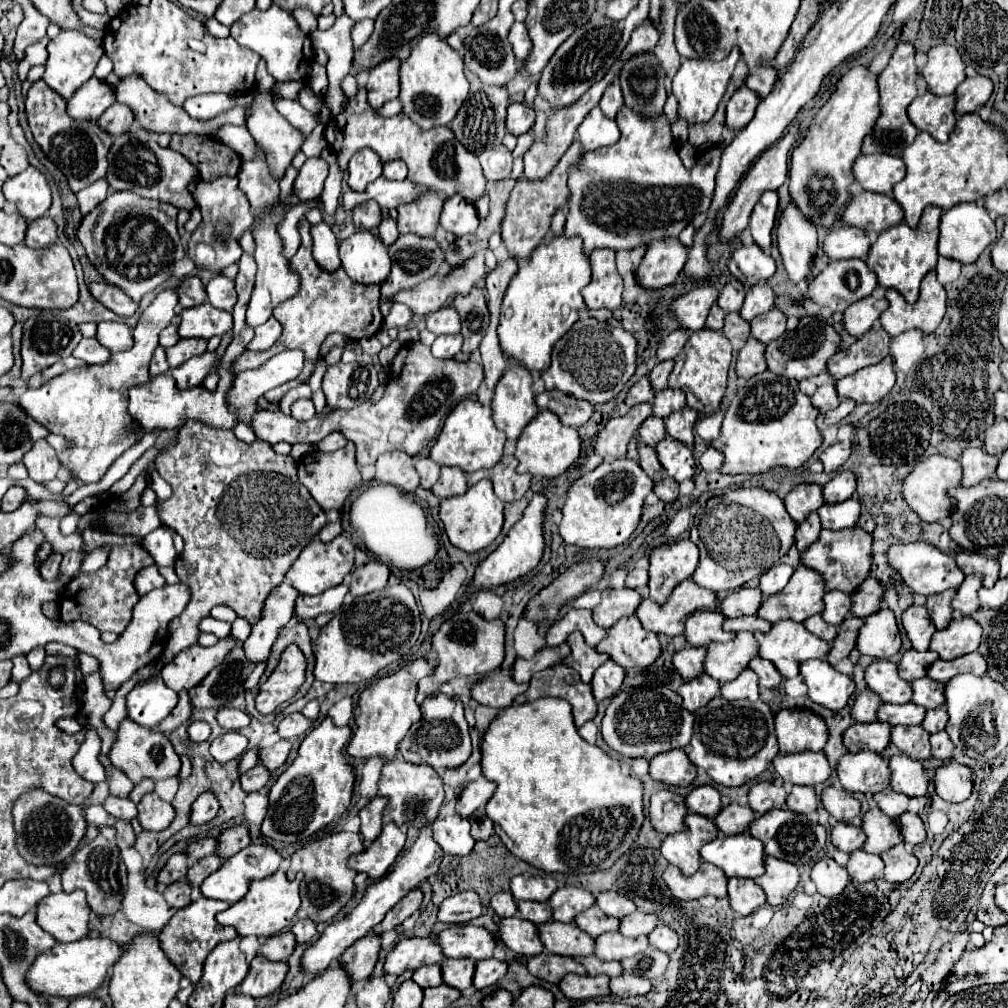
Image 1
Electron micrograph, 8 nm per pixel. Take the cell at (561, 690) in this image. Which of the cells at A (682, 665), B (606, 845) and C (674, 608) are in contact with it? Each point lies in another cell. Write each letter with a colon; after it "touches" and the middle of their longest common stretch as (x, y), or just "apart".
A: apart
B: touches (555, 697)
C: apart

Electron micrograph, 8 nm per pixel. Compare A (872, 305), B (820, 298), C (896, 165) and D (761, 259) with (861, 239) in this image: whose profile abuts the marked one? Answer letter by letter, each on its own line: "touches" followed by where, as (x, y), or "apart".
A: apart
B: touches (847, 258)
C: apart
D: apart

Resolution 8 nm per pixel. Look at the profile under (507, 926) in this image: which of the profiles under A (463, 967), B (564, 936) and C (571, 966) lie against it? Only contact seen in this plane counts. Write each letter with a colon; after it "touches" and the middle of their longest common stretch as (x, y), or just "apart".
A: apart
B: touches (539, 938)
C: touches (535, 954)

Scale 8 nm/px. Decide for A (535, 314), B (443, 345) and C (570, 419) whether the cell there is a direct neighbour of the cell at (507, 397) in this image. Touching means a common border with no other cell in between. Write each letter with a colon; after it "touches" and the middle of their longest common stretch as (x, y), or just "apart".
A: touches (522, 365)
B: apart
C: touches (535, 402)

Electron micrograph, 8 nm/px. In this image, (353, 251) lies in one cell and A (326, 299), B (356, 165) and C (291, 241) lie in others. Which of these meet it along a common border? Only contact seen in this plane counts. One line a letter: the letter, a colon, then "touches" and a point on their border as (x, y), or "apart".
A: touches (355, 280)
B: apart
C: apart

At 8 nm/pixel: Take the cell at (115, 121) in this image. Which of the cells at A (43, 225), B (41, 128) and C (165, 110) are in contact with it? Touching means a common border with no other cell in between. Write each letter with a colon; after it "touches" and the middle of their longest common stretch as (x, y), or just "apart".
A: apart
B: touches (104, 129)
C: touches (130, 108)

